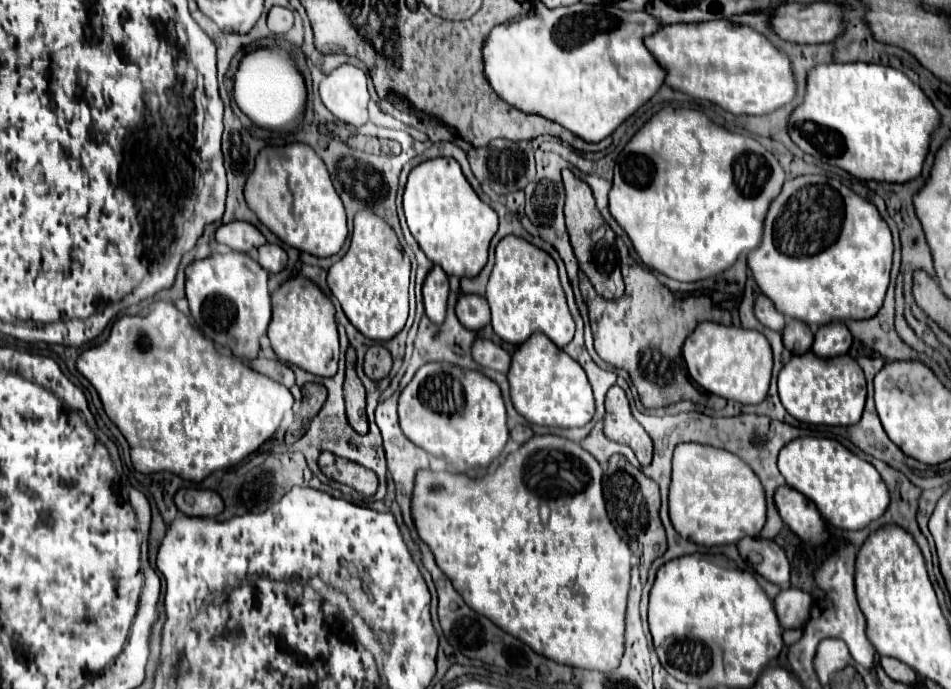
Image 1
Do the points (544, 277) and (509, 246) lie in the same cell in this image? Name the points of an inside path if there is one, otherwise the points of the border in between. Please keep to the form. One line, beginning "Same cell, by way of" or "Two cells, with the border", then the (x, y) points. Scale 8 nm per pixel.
Same cell, by way of (537, 269)

